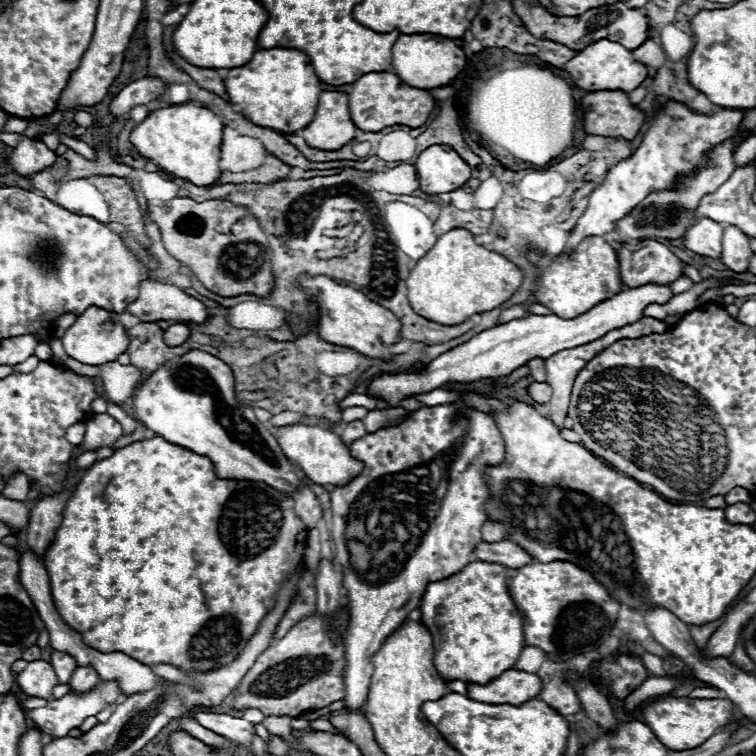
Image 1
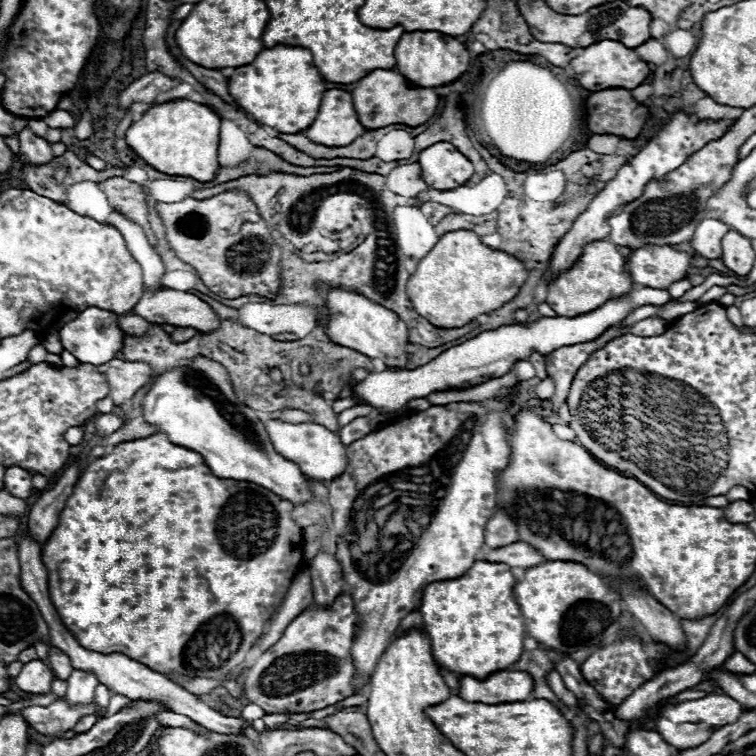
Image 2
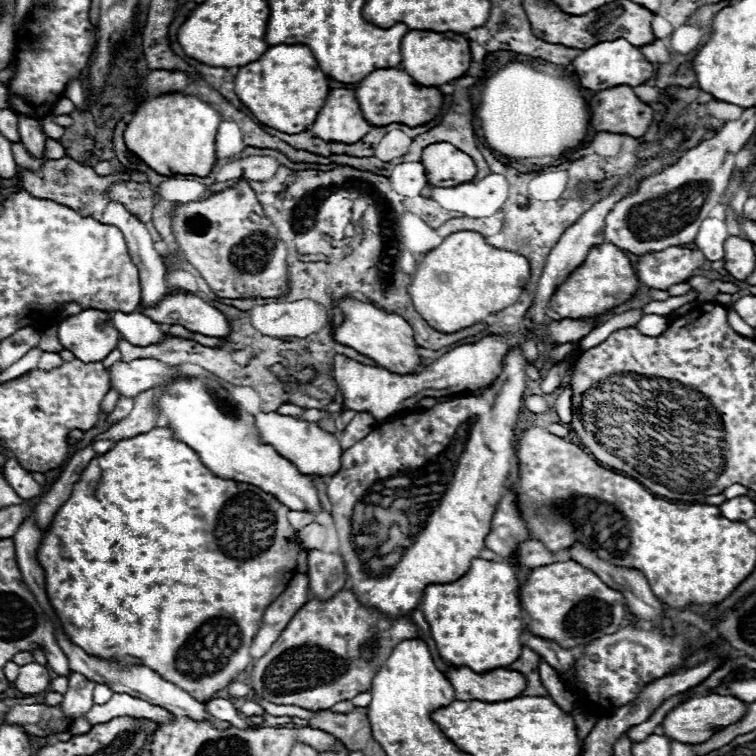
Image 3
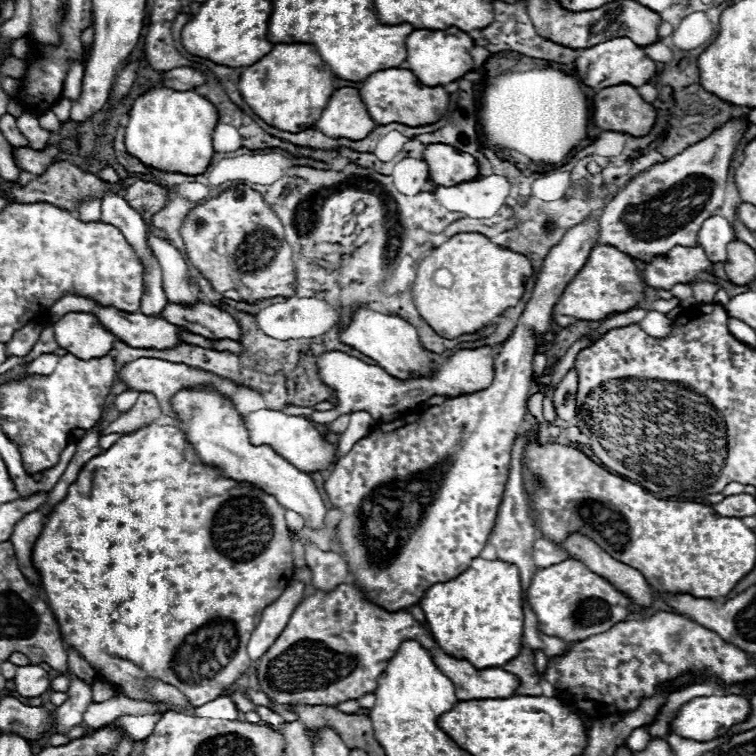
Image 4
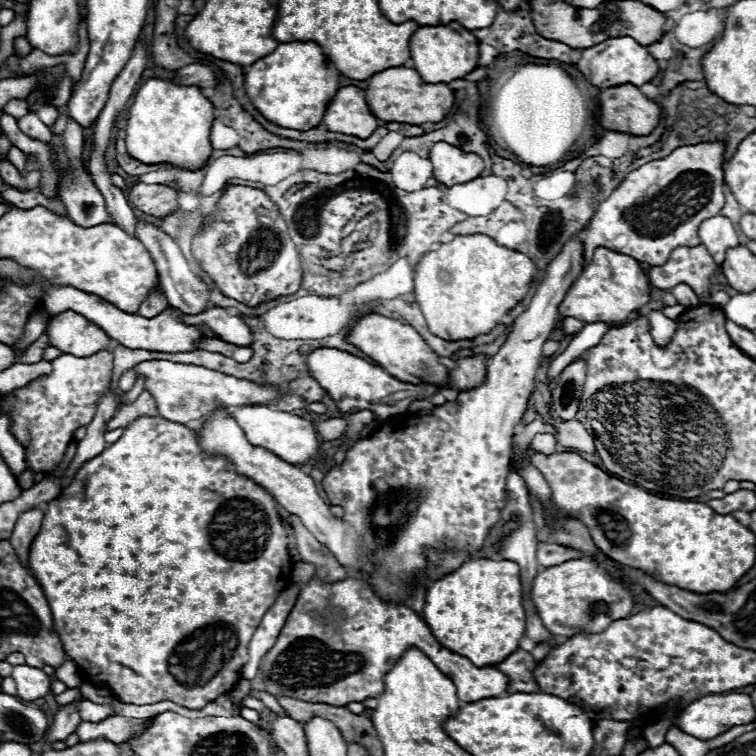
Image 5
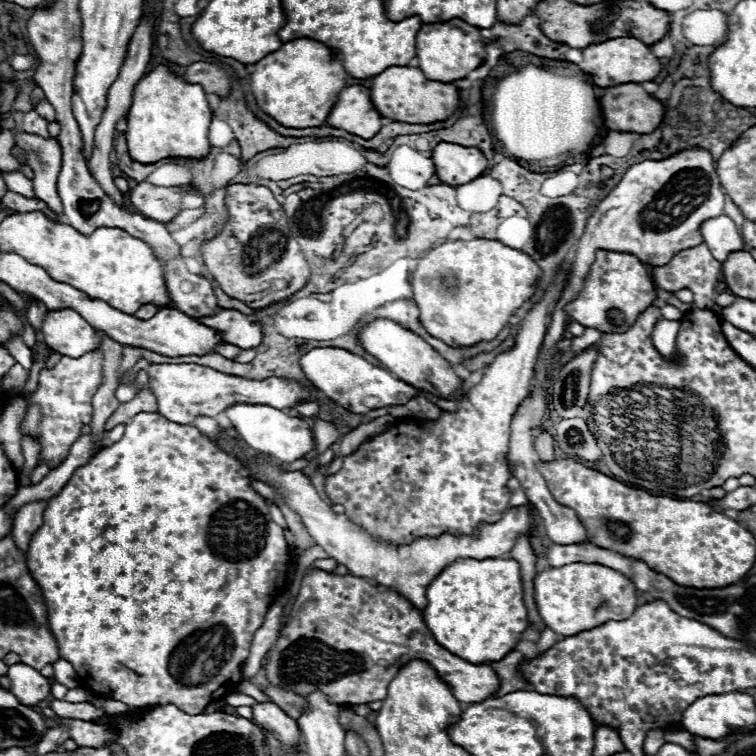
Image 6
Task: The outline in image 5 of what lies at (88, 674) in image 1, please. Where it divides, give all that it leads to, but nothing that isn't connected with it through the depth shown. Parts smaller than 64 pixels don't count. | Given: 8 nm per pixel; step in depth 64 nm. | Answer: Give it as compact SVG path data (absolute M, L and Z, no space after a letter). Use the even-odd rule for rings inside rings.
M78 700L66 704L64 708L60 708L54 716L54 722L52 726L48 728L48 734L46 734L46 742L54 742L54 740L66 740L74 730L76 726L82 722L78 710L76 710L76 704Z

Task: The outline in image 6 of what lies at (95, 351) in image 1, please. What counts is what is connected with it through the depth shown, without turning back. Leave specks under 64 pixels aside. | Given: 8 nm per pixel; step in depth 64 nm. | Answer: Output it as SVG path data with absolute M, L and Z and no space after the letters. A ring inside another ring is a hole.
M72 308L48 312L42 322L42 336L46 346L72 358L96 350L102 342L98 330Z

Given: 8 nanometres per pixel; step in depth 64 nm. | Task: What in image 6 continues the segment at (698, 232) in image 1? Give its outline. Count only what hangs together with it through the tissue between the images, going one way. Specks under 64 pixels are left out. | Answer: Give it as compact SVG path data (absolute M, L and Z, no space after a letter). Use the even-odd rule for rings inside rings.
M724 214L706 220L702 224L700 232L702 232L704 244L710 248L712 256L718 262L724 262L730 252L736 252L736 250L744 248L744 240L740 236L738 226Z

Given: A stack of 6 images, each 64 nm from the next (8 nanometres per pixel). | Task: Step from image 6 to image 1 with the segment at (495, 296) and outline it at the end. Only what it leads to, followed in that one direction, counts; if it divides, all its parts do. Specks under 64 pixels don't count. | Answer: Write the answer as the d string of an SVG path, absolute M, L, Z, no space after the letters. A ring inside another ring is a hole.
M454 228L442 234L432 246L432 250L428 250L426 256L422 256L416 262L416 266L410 270L410 276L406 280L408 300L414 312L418 312L420 316L426 316L428 320L434 320L436 324L460 324L474 314L494 310L502 302L506 302L518 290L520 284L522 284L522 272L510 260L506 260L498 252L490 252L484 246L476 244L474 236L462 228Z

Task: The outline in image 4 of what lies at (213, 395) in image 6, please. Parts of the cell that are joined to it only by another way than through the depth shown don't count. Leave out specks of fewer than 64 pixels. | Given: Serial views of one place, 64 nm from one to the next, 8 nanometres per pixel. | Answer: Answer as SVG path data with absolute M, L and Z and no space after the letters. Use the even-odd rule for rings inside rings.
M138 358L130 364L126 364L124 368L120 368L116 372L116 380L124 382L128 386L128 390L138 390L138 392L152 392L158 398L158 404L162 408L162 412L166 416L174 416L172 408L170 408L170 398L180 390L180 388L198 388L198 386L214 386L220 394L232 398L234 390L238 388L238 384L234 384L232 380L220 378L212 372L204 372L204 370L196 370L190 368L186 364L174 364L174 362L166 362L166 360L158 360L158 358Z

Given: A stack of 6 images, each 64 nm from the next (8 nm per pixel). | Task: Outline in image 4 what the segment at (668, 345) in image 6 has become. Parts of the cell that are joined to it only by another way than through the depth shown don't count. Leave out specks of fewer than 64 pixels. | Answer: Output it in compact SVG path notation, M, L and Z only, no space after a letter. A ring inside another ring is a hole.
M644 316L644 320L638 322L644 332L650 332L650 336L668 336L672 328L672 320L666 316Z

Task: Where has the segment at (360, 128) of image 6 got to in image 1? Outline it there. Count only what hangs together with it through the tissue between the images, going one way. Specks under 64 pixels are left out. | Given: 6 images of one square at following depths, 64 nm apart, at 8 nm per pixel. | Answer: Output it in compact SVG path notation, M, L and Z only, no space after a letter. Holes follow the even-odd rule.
M320 92L314 120L304 130L298 130L294 135L304 138L306 144L312 146L312 148L318 148L318 150L338 150L344 144L348 144L352 138L356 138L358 132L360 130L350 120L348 96L344 92Z

